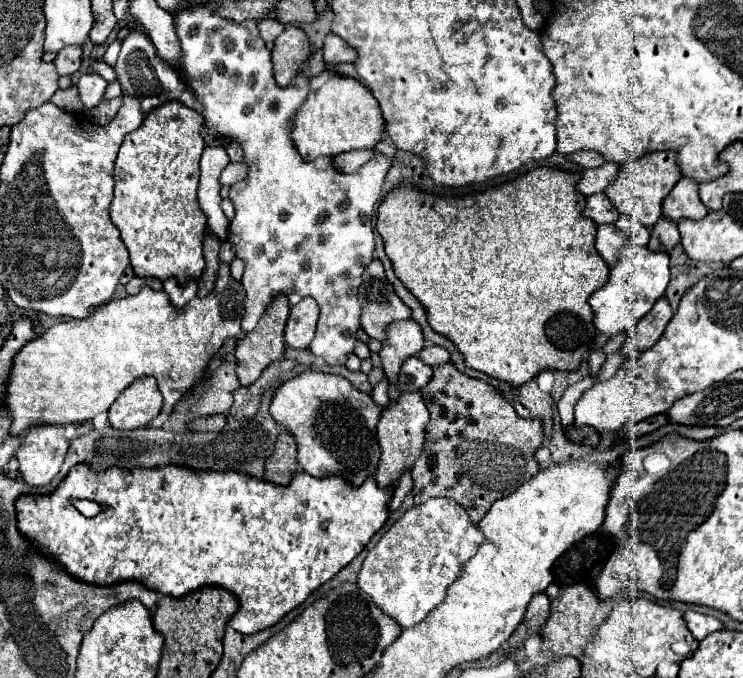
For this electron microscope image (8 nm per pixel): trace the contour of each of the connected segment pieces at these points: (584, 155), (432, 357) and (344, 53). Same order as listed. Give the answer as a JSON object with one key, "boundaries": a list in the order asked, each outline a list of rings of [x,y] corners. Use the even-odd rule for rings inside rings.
{"boundaries":[[[[574,152],[572,156],[570,156],[570,160],[574,160],[574,162],[578,162],[580,166],[584,166],[584,168],[598,168],[598,166],[602,166],[604,162],[606,162],[606,158],[602,156],[602,154],[598,154],[598,152]]],[[[426,346],[418,358],[422,358],[424,362],[428,362],[430,366],[438,366],[438,364],[444,364],[444,362],[450,362],[450,352],[446,352],[446,348],[442,346]]],[[[328,34],[326,42],[324,42],[324,60],[326,60],[328,66],[354,62],[356,60],[356,50],[350,44],[346,44],[340,36]]]]}

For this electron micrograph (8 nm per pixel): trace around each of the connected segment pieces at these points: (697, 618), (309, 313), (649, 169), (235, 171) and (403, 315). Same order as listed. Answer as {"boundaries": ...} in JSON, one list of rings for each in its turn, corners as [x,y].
{"boundaries":[[[[688,610],[688,612],[684,612],[684,618],[686,618],[686,624],[688,624],[688,628],[696,640],[704,640],[708,634],[724,630],[724,624],[718,618],[702,614],[702,612]]],[[[304,298],[290,308],[290,316],[284,328],[286,346],[308,348],[314,338],[318,322],[318,304],[314,298]]],[[[650,152],[640,160],[622,164],[616,182],[612,182],[604,190],[604,194],[610,198],[610,202],[616,206],[620,214],[634,216],[640,224],[644,224],[646,228],[652,228],[662,216],[664,198],[670,194],[670,190],[680,180],[680,176],[682,174],[678,172],[678,160],[674,152]]],[[[230,162],[220,176],[220,184],[222,186],[232,186],[234,182],[242,180],[242,162]]],[[[374,260],[366,268],[358,298],[362,304],[362,328],[374,340],[384,340],[386,328],[392,322],[408,320],[412,314],[410,308],[396,296],[392,284],[386,280],[380,260]]]]}

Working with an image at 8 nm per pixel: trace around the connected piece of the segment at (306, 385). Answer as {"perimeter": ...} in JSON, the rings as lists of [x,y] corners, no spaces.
{"perimeter":[[[306,370],[284,382],[270,404],[272,418],[296,438],[302,470],[314,478],[342,476],[352,486],[360,486],[378,468],[380,446],[376,440],[376,424],[380,412],[382,408],[370,394],[356,390],[346,378],[314,370]]]}

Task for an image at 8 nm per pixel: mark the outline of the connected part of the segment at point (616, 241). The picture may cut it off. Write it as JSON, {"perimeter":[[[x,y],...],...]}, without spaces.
{"perimeter":[[[602,224],[598,226],[598,236],[596,236],[596,250],[598,254],[606,260],[606,264],[612,268],[618,260],[620,246],[626,242],[626,234],[622,234],[614,224]]]}

